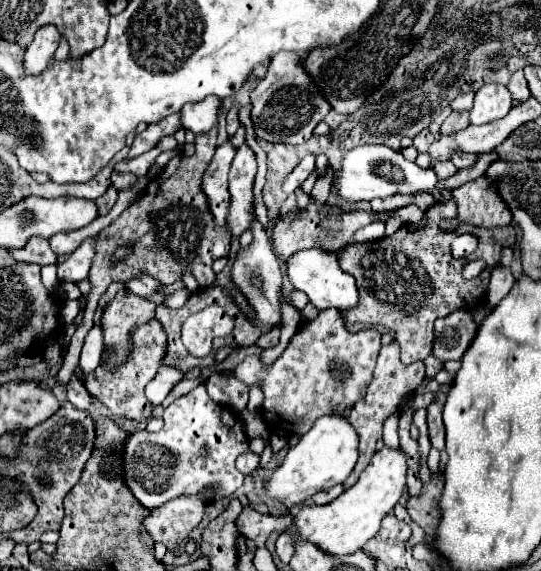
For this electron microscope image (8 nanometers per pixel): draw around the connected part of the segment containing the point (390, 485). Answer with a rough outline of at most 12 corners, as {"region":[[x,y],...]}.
{"region":[[383,447],[297,533],[331,555],[361,549],[407,491],[401,449]]}

